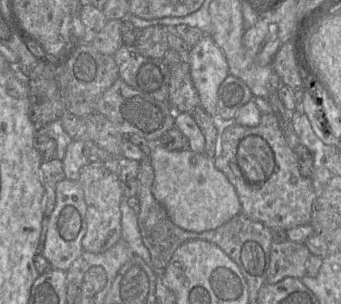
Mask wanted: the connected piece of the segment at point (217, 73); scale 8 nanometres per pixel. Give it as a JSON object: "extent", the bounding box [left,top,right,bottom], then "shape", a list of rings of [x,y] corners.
{"extent":[188,34,230,117],"shape":[[[204,34],[191,48],[188,63],[200,105],[209,115],[217,117],[218,89],[230,74],[223,51],[210,35]]]}

